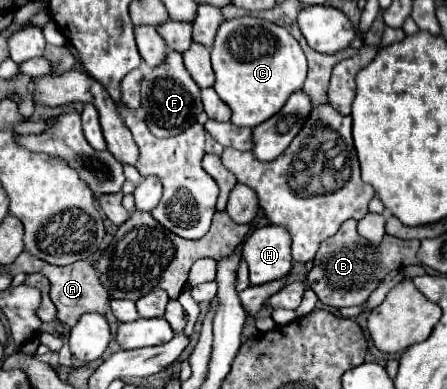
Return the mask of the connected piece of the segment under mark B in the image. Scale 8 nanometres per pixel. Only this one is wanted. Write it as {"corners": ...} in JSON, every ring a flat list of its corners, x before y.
{"corners":[[347,220,335,236,321,242,313,258,313,268,307,272,307,286,325,306,361,306,369,298,369,294,381,284,383,276,387,276,395,268,417,264,417,250,417,240,407,240,405,244,403,240,397,240,393,236,383,236,381,244,375,246,357,234,355,220]]}

